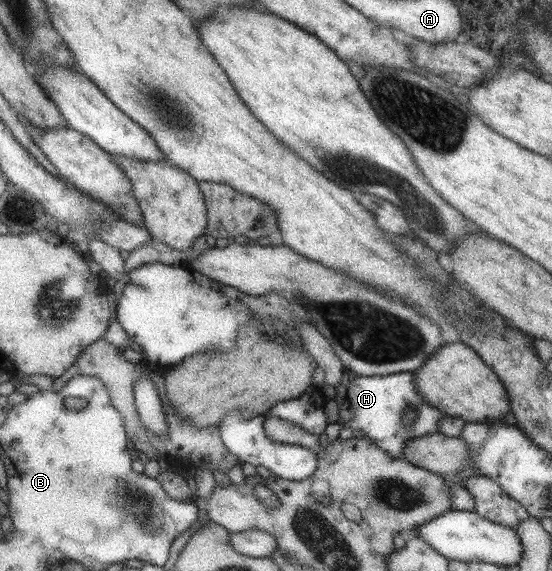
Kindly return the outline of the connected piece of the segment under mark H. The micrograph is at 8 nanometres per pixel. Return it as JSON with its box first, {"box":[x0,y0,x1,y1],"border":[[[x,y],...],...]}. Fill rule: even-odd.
{"box":[330,369,444,459],"border":[[[344,369],[340,382],[330,392],[338,406],[338,421],[342,428],[364,432],[366,437],[393,459],[403,459],[405,442],[414,437],[434,434],[437,424],[444,416],[436,407],[431,407],[422,395],[417,393],[412,372],[398,372],[386,375],[356,375]],[[410,407],[417,412],[412,426],[403,425],[403,411]]]}

